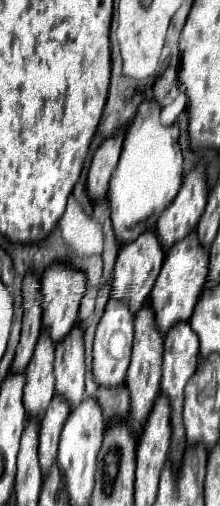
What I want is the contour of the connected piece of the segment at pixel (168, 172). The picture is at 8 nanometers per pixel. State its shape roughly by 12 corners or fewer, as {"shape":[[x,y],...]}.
{"shape":[[143,101],[109,185],[121,245],[155,229],[183,183],[179,125]]}

